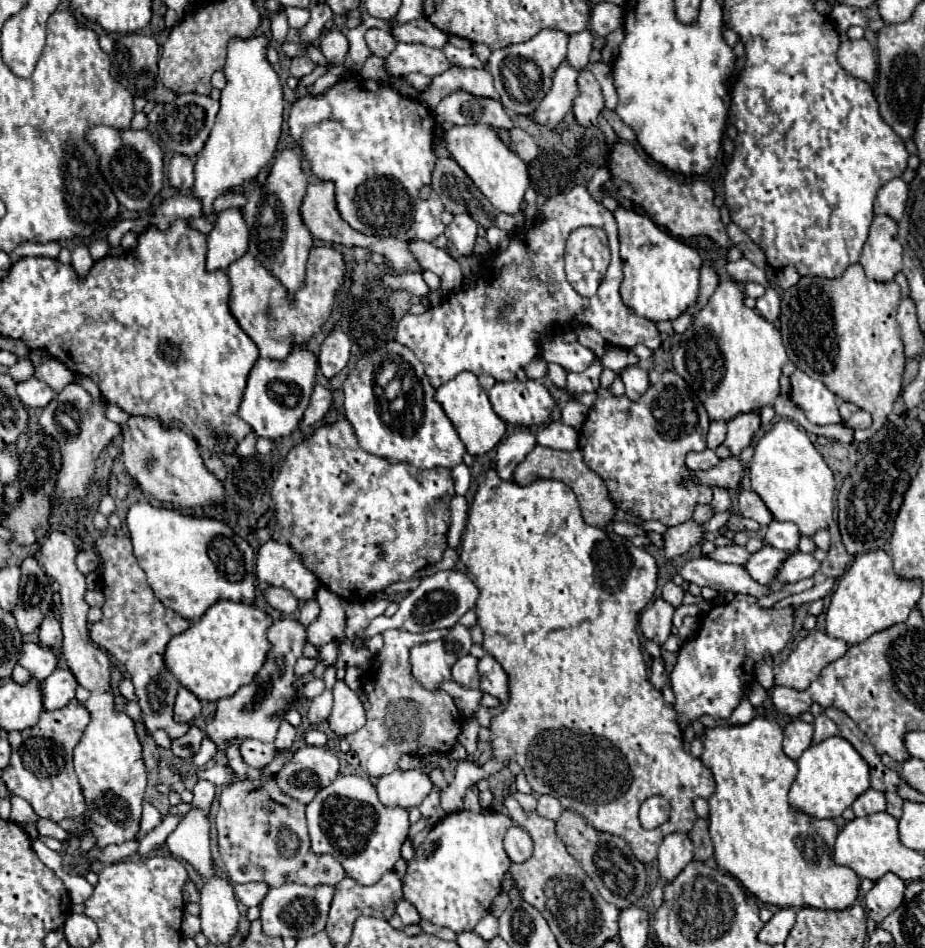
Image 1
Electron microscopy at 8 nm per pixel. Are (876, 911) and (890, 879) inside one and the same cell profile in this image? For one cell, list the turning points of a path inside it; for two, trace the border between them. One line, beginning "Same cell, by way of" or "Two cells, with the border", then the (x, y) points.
Same cell, by way of (882, 912)

